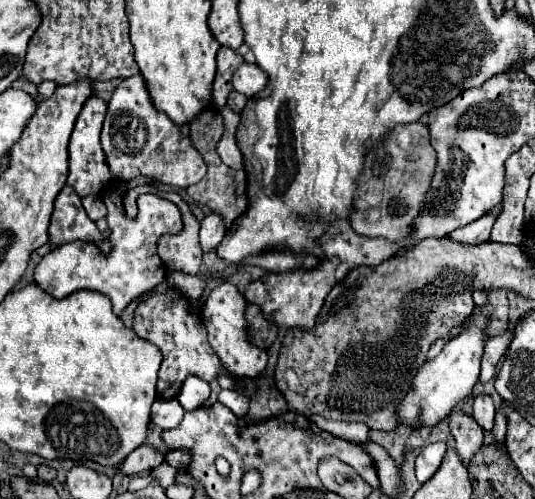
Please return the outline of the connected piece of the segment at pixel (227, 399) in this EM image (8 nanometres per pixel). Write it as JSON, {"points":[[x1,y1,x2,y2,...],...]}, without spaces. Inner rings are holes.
{"points":[[221,391,219,393,219,403,229,407,235,417,245,417,249,411,249,399,237,391]]}

